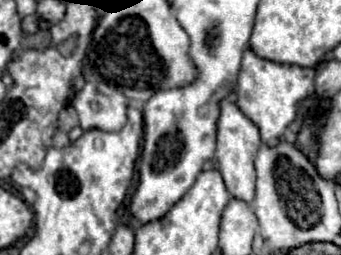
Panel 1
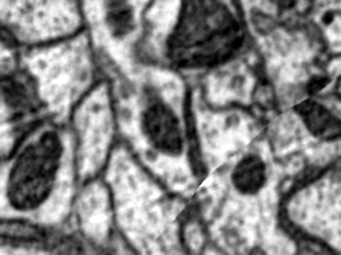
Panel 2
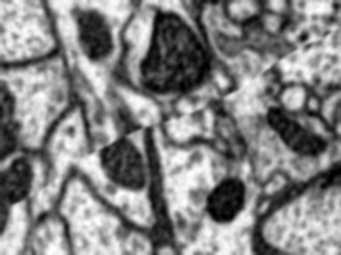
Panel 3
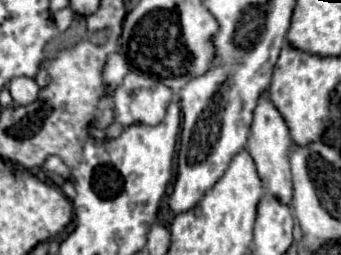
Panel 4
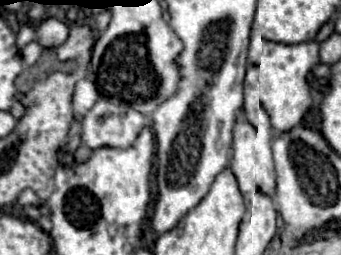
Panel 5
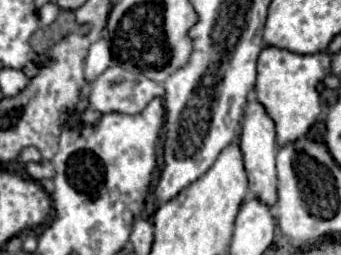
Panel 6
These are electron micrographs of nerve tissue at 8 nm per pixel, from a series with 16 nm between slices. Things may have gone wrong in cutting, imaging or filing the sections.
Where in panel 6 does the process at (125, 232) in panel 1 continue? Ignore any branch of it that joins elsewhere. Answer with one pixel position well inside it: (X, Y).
(143, 235)

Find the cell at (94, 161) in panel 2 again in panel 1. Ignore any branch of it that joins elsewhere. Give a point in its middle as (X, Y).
(238, 137)

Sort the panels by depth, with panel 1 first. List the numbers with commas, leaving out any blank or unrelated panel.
1, 2, 3, 4, 5, 6

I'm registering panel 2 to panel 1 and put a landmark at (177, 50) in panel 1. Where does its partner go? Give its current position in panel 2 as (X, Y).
(154, 27)

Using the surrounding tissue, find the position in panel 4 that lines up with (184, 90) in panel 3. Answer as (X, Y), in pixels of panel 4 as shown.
(155, 79)

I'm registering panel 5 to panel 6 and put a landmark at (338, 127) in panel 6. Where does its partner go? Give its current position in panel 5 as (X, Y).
(332, 114)

